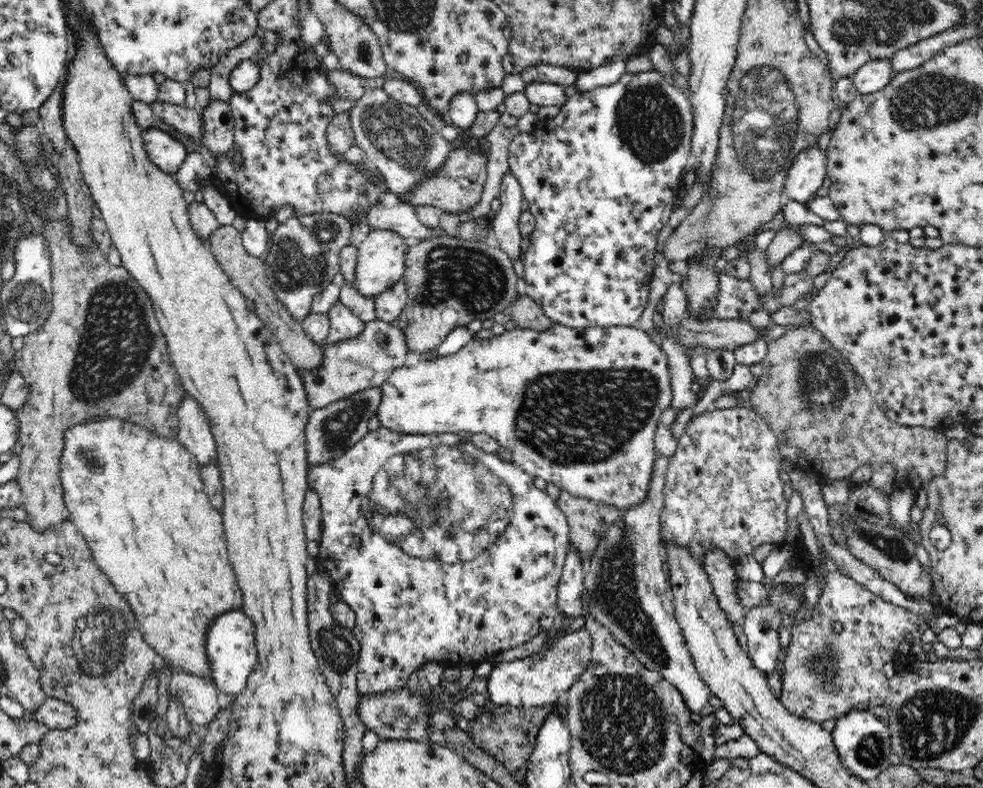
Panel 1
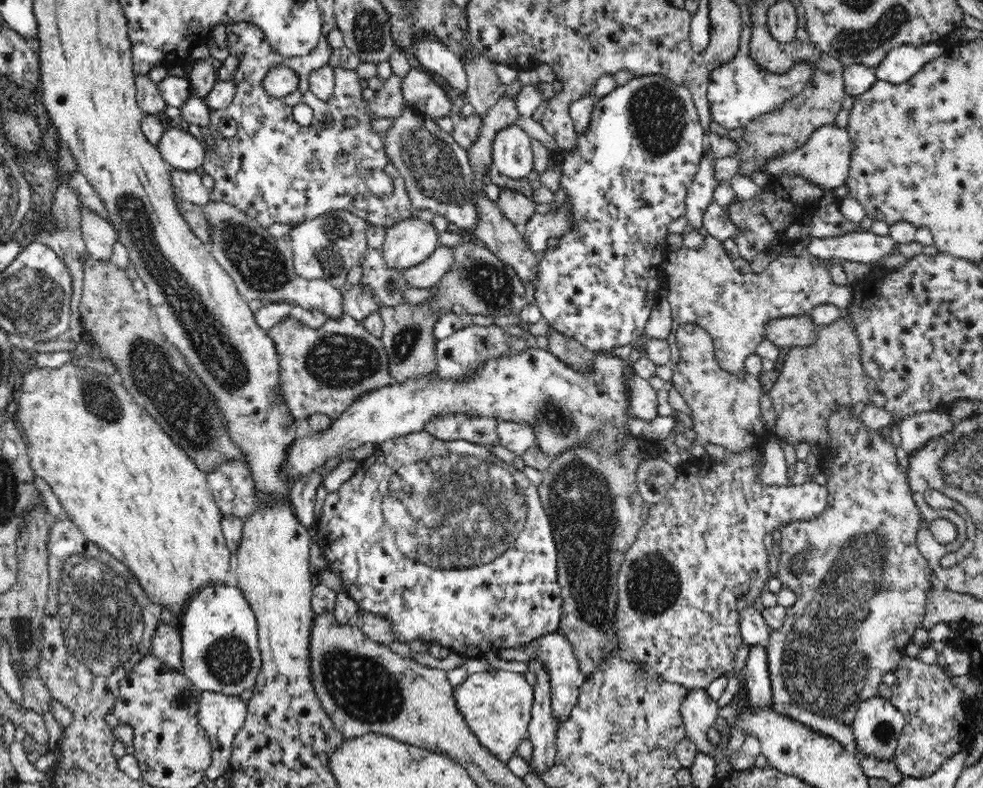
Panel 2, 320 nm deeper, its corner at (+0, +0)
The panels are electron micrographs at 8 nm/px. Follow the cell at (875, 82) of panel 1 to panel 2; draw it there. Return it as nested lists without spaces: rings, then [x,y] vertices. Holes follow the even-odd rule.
[[[931,42],[920,46],[902,45],[891,48],[876,67],[872,67],[877,80],[892,84],[902,84],[910,80],[924,64],[942,56],[947,47],[945,42]]]

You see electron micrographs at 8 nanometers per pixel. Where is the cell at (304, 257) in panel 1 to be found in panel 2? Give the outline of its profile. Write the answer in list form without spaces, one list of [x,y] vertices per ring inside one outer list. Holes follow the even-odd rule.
[[[333,210],[312,220],[305,220],[292,227],[290,246],[296,275],[306,279],[324,279],[334,288],[341,289],[350,268],[359,264],[367,252],[367,228],[364,219],[348,211]]]

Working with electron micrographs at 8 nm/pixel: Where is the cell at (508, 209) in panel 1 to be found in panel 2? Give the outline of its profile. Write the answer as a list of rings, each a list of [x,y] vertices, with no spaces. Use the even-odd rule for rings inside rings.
[[[516,123],[502,128],[492,146],[494,170],[513,180],[528,177],[533,172],[531,140]]]

